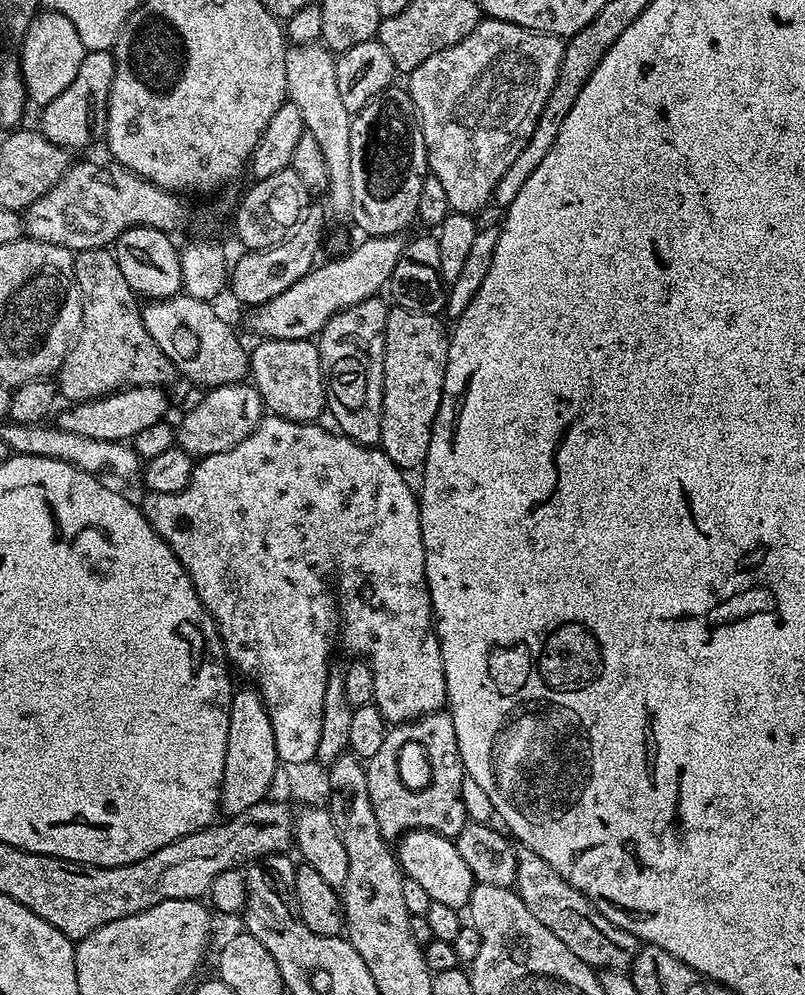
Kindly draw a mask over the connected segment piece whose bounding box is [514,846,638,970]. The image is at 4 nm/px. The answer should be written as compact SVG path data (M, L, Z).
M523 846L516 848L516 883L514 891L520 895L522 902L526 902L526 910L530 910L530 914L534 914L534 918L538 918L538 922L542 922L542 926L548 927L569 950L574 954L578 954L578 958L582 958L582 962L586 962L597 970L631 969L638 951L636 936L622 930L622 926L614 926L614 922L610 922L610 918L606 918L606 914L599 912L583 894L578 890L574 890L574 886L570 886L570 882L566 882L562 878L562 874L558 874L558 870L554 870L554 866L550 866L550 862L538 858L538 854L534 854L534 850Z

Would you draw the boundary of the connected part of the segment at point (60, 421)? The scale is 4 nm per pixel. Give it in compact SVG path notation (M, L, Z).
M140 386L126 388L112 393L110 396L100 396L97 400L82 400L71 406L59 409L55 417L55 427L68 430L70 434L82 434L85 438L98 438L102 442L135 441L142 430L154 426L154 422L165 419L168 412L168 396L164 388L158 386Z

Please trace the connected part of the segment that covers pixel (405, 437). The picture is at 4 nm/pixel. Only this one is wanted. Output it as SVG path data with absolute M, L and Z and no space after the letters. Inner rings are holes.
M393 307L386 318L384 335L384 393L382 394L382 430L379 447L401 470L423 469L430 450L430 434L442 398L444 371L448 361L449 333L440 325L439 315L418 314L405 308Z

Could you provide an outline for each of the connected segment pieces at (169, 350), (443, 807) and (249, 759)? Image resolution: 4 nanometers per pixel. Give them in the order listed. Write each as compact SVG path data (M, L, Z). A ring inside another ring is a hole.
M177 294L165 300L145 303L142 308L144 325L154 338L158 350L170 358L177 373L207 390L241 383L250 372L250 352L240 345L236 332L216 312L208 312L209 301Z
M447 710L389 727L386 738L382 738L382 751L366 762L364 773L370 790L370 806L374 806L374 818L378 820L378 830L385 840L399 841L407 832L416 832L420 828L454 838L469 823L462 804L462 782L466 773L458 750L458 734L454 734L453 728L452 714ZM411 740L424 747L432 763L432 781L421 792L407 788L400 777L400 756L396 752L402 751Z
M237 687L230 702L230 734L226 742L226 766L220 787L220 806L223 815L228 818L250 810L250 806L266 799L274 782L274 770L280 764L270 714L255 687L247 687Z

